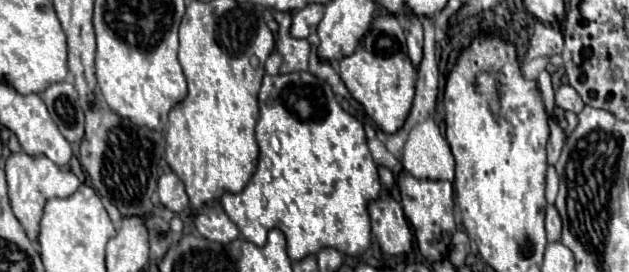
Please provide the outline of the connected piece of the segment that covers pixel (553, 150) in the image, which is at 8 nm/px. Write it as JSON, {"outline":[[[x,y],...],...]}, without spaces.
{"outline":[[[548,116],[548,126],[550,126],[550,136],[548,136],[548,144],[546,144],[548,162],[556,164],[558,156],[560,156],[560,150],[564,146],[564,132],[562,132],[562,128],[558,126],[558,122],[552,116]]]}

